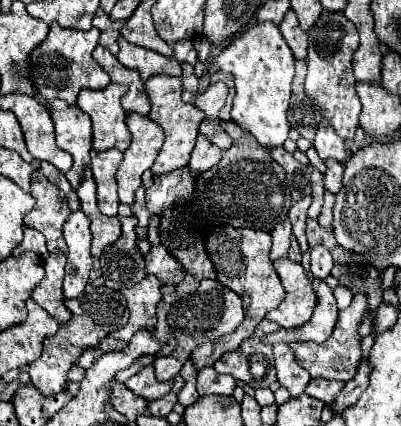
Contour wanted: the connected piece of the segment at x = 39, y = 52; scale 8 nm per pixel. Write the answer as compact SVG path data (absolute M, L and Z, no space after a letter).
M57 23L51 25L47 39L31 53L31 79L39 91L39 103L47 103L51 99L63 99L69 105L75 105L77 93L81 89L105 89L111 81L109 75L93 61L91 53L99 43L99 29L91 27L89 31L63 29Z

